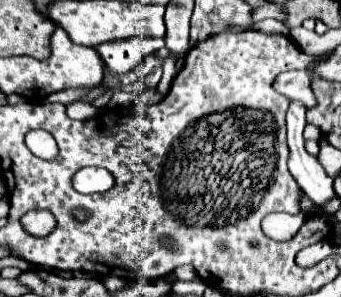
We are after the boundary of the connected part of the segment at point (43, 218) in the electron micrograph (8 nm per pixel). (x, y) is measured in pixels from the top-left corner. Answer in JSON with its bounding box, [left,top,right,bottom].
[23,210,56,237]

